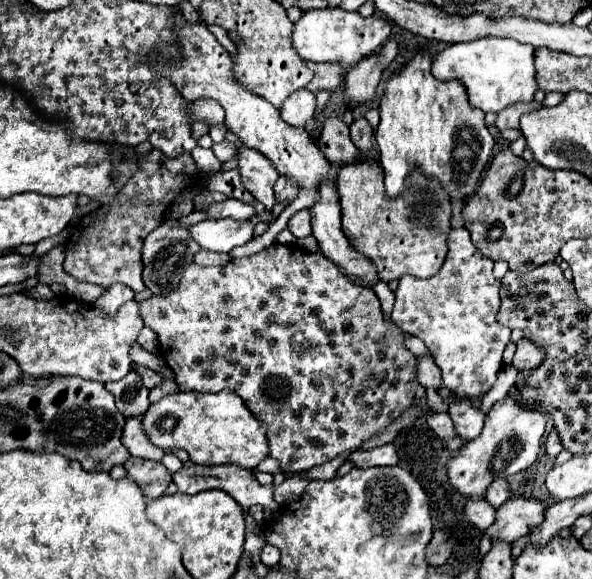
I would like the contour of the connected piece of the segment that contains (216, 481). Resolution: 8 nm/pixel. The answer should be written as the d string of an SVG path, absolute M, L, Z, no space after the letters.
M223 464L223 466L187 466L179 472L173 474L173 482L177 484L181 494L197 494L203 490L223 490L227 492L231 498L237 500L237 504L241 504L241 508L251 508L255 504L267 506L273 502L273 486L262 486L259 480L255 478L253 470L247 468L239 468L237 464Z

